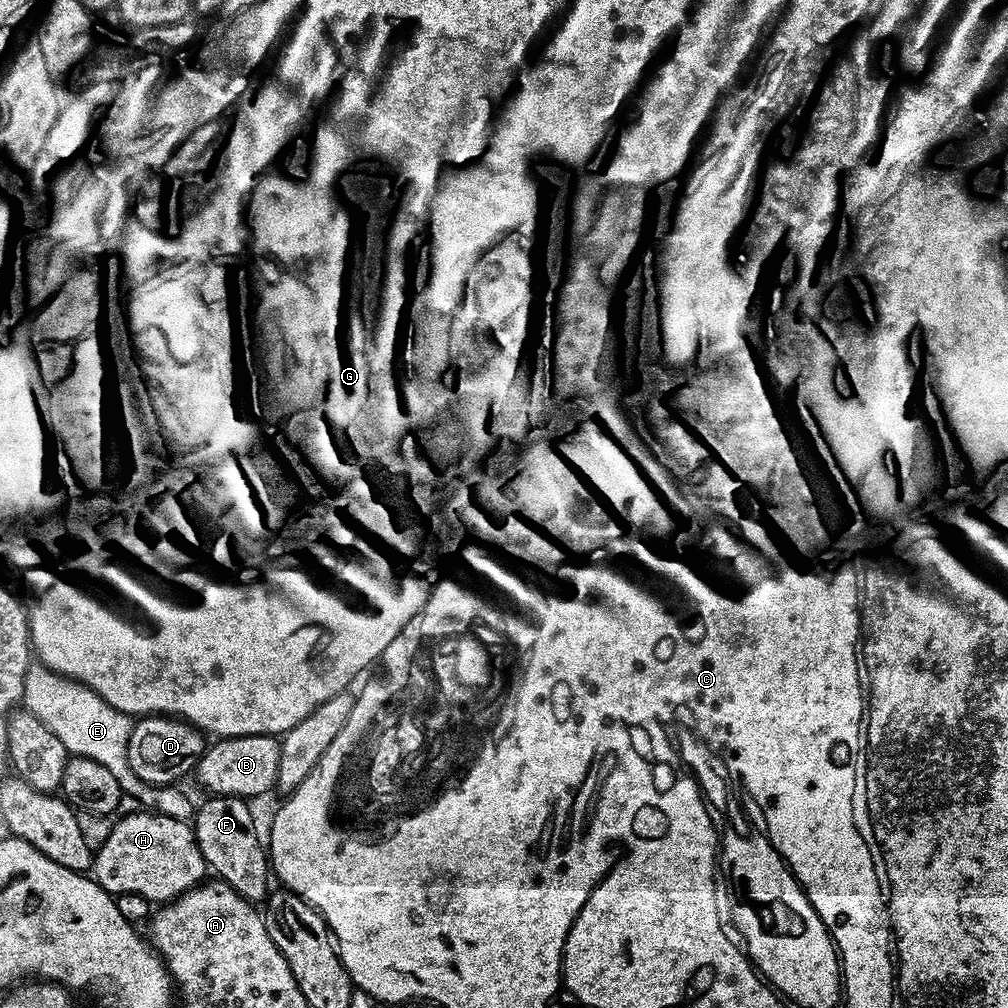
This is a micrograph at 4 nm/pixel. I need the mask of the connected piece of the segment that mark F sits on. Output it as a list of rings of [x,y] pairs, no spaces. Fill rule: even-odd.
[[[213,795],[194,816],[196,841],[205,865],[212,868],[217,877],[230,885],[242,898],[260,902],[269,895],[270,856],[266,848],[259,844],[254,834],[253,819],[247,799],[236,796]]]

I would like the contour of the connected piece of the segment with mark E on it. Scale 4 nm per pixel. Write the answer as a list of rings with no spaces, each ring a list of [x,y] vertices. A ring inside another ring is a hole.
[[[32,666],[26,674],[25,692],[22,701],[27,711],[33,712],[48,729],[58,734],[62,746],[72,756],[85,756],[94,762],[100,762],[118,778],[120,791],[125,797],[133,796],[137,805],[151,810],[157,816],[191,821],[194,806],[191,800],[176,786],[157,786],[142,782],[134,770],[130,770],[128,761],[128,743],[132,733],[133,717],[114,710],[94,690],[67,676],[58,676],[43,666]]]

